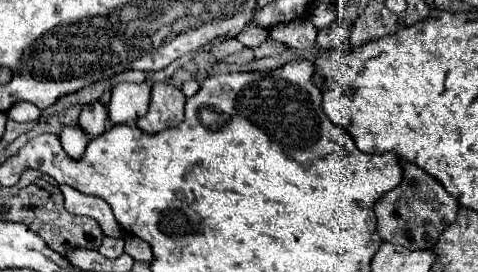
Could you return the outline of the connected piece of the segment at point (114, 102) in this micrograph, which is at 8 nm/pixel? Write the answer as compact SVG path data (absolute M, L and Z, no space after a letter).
M121 83L111 91L107 113L111 123L133 125L149 109L151 85L149 83Z

